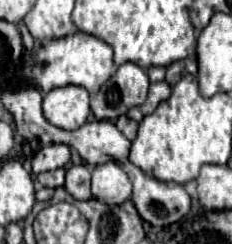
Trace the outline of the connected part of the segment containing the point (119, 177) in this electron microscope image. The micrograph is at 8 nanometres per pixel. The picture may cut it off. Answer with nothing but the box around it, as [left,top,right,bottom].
[91,162,131,204]

